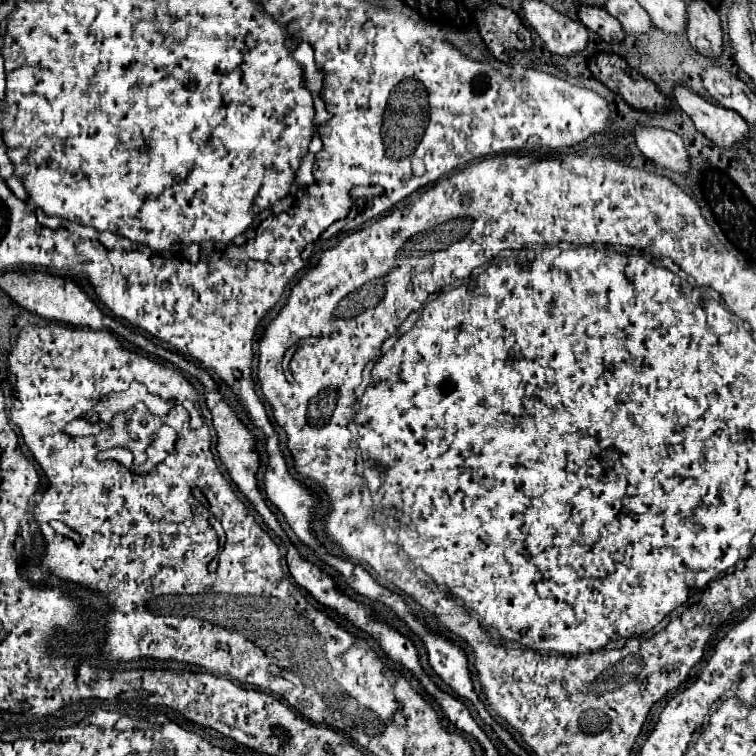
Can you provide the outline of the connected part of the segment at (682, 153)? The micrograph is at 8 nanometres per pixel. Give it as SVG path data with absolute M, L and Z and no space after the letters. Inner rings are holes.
M639 124L639 126L633 126L633 136L643 156L647 156L649 160L657 162L663 168L687 172L689 168L687 150L679 134L659 128L659 126Z

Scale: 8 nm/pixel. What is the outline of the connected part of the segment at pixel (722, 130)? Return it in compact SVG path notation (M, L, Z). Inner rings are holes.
M675 84L673 96L677 104L691 116L697 130L703 132L717 146L727 148L747 138L749 126L737 112L719 104L711 104L701 94L691 92L683 84Z

